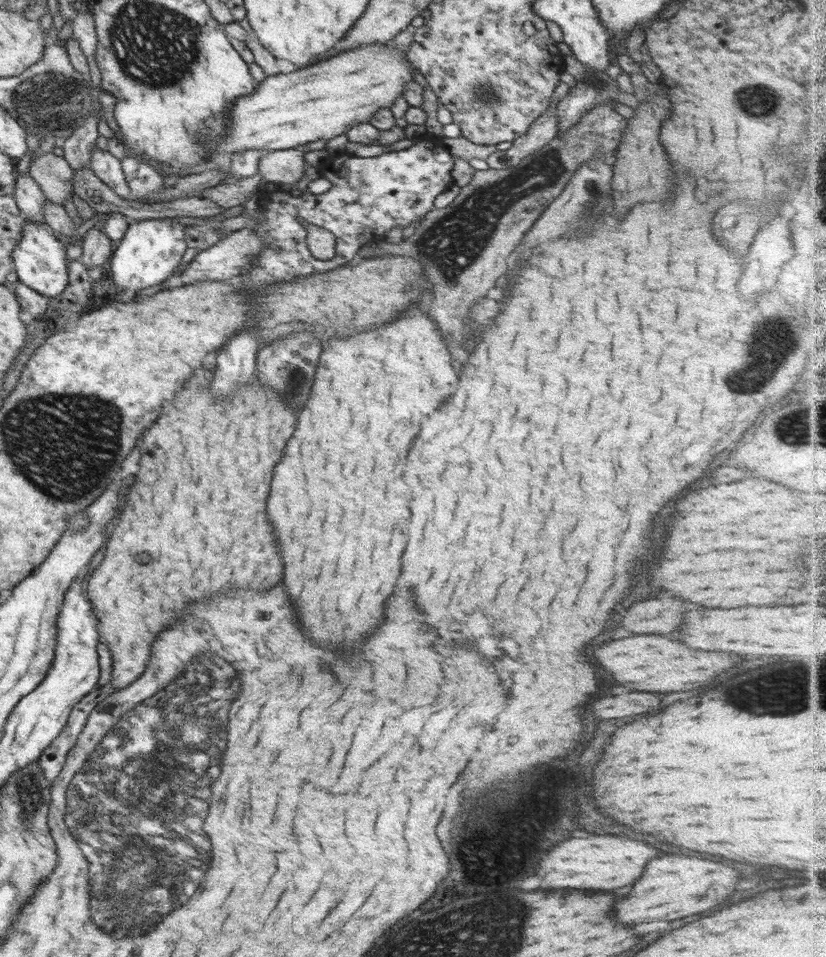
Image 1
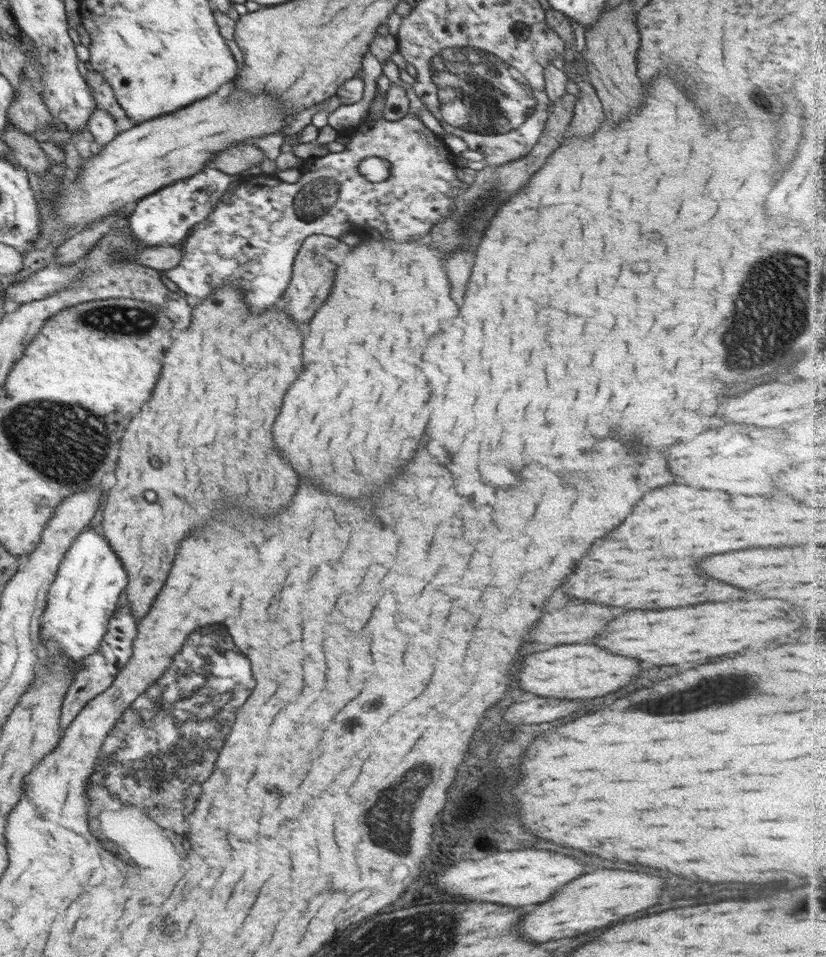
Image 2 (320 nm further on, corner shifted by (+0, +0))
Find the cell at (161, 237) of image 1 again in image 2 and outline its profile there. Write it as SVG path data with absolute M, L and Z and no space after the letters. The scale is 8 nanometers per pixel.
M208 166L195 175L163 186L152 194L138 200L129 217L131 235L146 248L158 248L162 244L180 246L190 235L192 227L203 222L210 214L218 200L229 190L235 178L232 174Z

